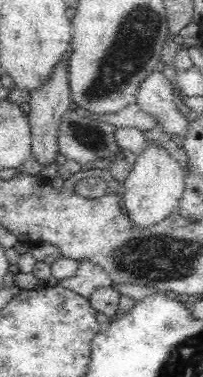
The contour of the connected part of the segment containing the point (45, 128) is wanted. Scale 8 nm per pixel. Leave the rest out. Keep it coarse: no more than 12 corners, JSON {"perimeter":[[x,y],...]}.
{"perimeter":[[70,49],[31,92],[31,155],[60,162],[58,129],[73,108]]}

